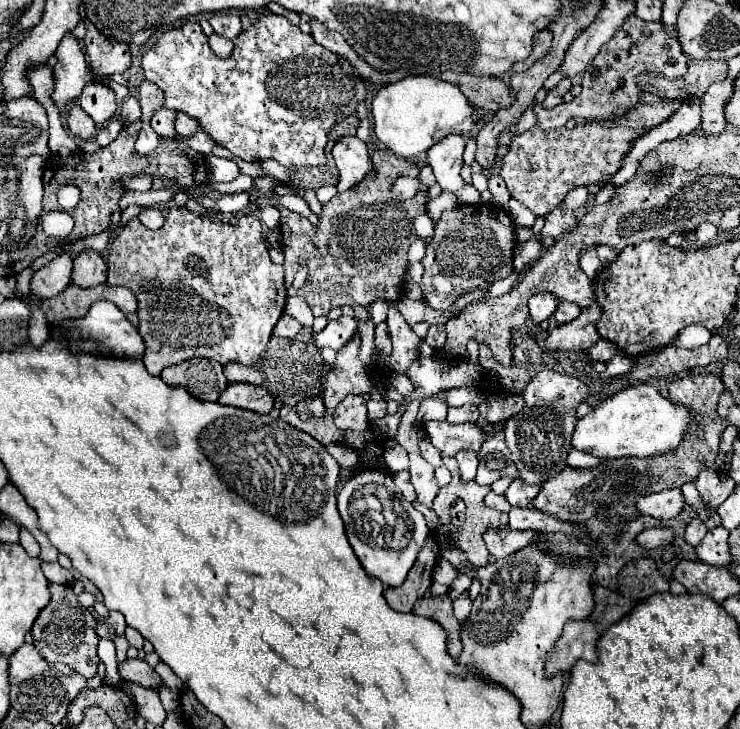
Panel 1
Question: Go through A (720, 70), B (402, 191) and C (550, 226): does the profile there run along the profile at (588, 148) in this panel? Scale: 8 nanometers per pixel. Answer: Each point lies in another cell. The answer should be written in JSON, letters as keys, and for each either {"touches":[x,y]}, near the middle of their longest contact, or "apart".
{"A":{"touches":[672,99]},"B":"apart","C":{"touches":[551,211]}}

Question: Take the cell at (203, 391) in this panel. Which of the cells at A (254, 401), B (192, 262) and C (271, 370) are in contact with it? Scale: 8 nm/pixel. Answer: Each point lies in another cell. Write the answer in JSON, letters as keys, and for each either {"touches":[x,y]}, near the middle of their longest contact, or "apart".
{"A":{"touches":[222,392]},"B":{"touches":[192,357]},"C":{"touches":[224,375]}}

